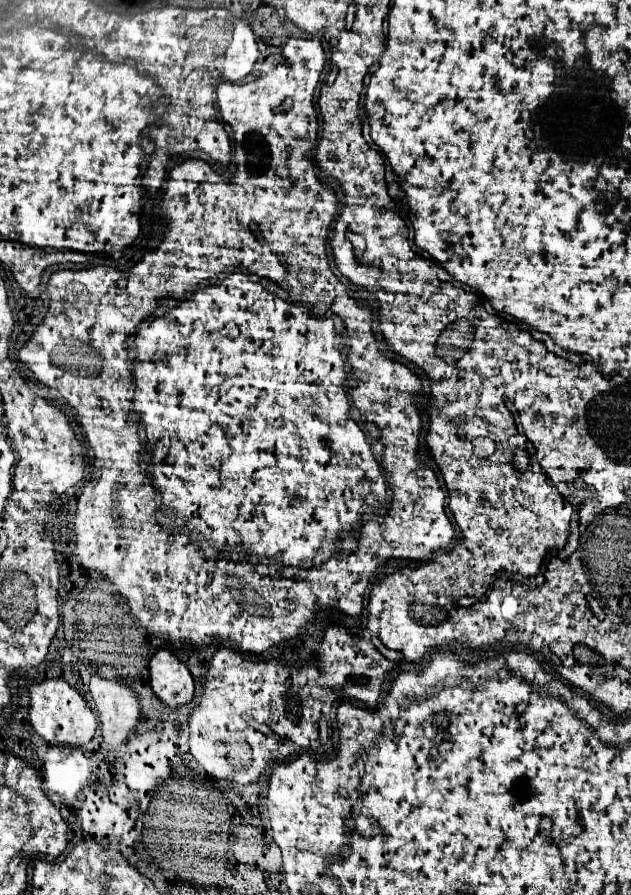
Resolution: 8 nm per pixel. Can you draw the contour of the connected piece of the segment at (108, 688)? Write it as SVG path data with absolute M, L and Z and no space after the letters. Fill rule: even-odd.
M92 676L90 696L100 716L104 744L110 748L126 746L130 732L140 722L140 706L136 694L120 682Z

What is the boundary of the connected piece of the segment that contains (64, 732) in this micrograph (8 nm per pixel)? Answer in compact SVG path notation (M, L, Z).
M62 678L46 680L42 684L30 686L30 724L36 734L48 744L70 744L82 746L88 744L96 732L96 716L86 704L86 700Z

